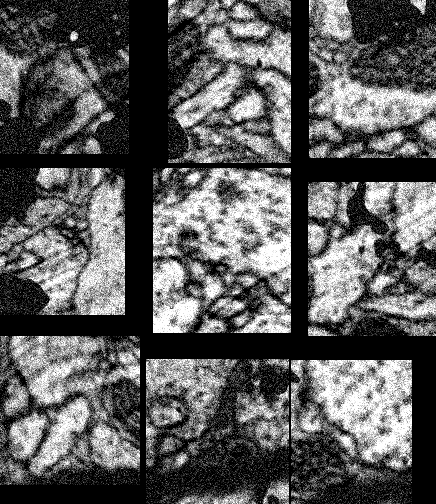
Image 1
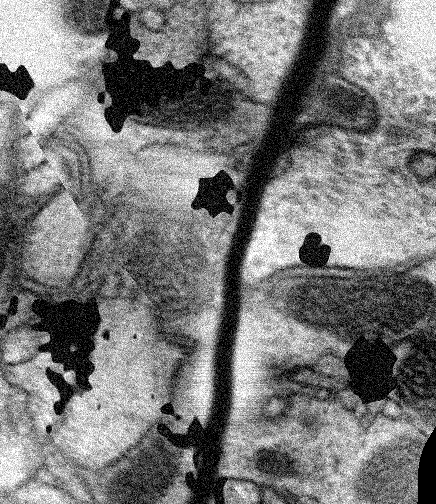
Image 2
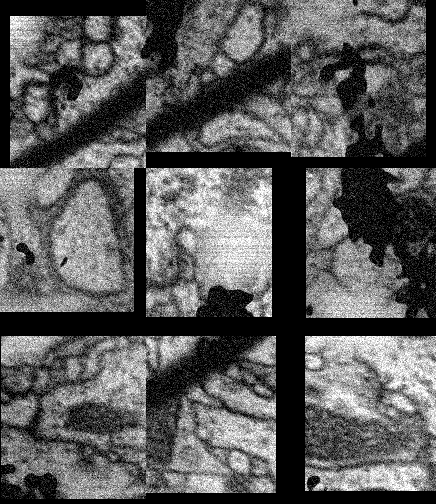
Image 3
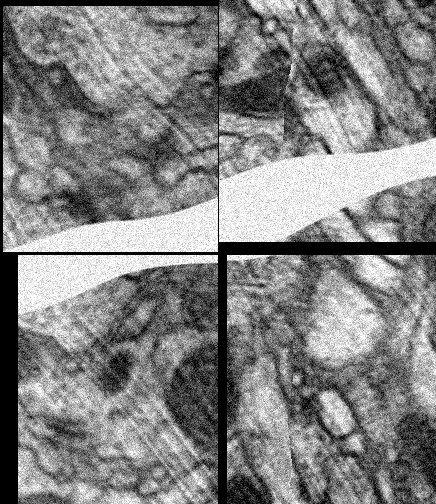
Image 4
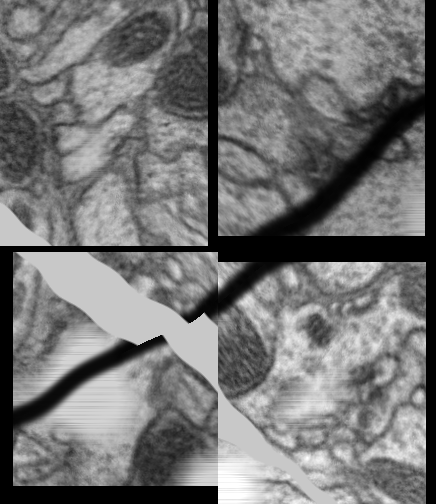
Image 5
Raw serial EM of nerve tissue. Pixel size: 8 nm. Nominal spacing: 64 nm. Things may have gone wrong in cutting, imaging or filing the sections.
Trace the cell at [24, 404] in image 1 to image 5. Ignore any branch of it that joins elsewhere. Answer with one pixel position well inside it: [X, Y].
[63, 114]

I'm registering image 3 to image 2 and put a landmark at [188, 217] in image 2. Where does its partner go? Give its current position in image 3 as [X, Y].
[384, 57]

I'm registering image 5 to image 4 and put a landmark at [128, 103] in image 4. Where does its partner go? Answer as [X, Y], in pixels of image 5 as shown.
[329, 98]

